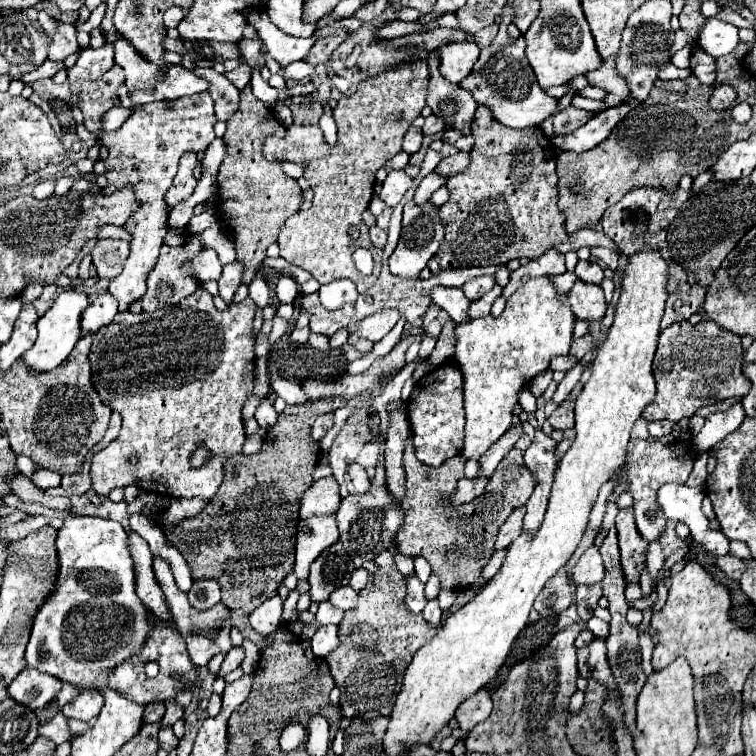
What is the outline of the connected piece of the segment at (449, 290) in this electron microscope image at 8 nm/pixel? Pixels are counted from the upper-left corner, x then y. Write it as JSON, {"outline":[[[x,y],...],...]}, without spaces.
{"outline":[[[436,287],[434,293],[430,293],[430,297],[434,299],[434,303],[440,309],[444,309],[450,315],[450,319],[454,323],[460,325],[460,323],[470,321],[470,315],[468,315],[470,301],[462,293],[462,289],[456,289],[456,287]]]}

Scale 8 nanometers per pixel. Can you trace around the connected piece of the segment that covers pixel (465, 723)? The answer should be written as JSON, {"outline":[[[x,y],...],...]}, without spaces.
{"outline":[[[480,689],[474,697],[466,699],[458,711],[456,711],[456,719],[460,723],[460,729],[472,729],[474,725],[478,725],[480,721],[488,719],[492,711],[492,699],[488,695],[486,689]]]}

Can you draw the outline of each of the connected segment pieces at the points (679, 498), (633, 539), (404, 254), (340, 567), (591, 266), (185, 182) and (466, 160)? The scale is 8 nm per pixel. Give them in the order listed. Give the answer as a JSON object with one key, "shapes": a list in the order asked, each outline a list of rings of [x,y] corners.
{"shapes":[[[[664,485],[658,491],[658,503],[672,521],[684,521],[690,527],[692,539],[700,543],[714,557],[728,555],[730,541],[722,531],[710,529],[708,517],[702,513],[700,505],[706,497],[706,487],[688,487],[688,485]]],[[[632,509],[618,511],[616,517],[616,529],[618,529],[618,545],[620,545],[620,561],[622,561],[622,573],[626,583],[638,583],[640,573],[646,563],[648,553],[648,541],[642,539]]],[[[408,201],[404,205],[402,235],[400,235],[398,247],[394,249],[394,253],[388,259],[390,273],[396,277],[402,277],[402,279],[416,279],[420,275],[420,271],[426,267],[426,263],[438,251],[442,239],[444,239],[444,231],[442,231],[442,223],[438,217],[438,209],[430,207],[430,203],[426,203],[426,207],[418,207],[414,201]]],[[[334,543],[312,563],[310,569],[310,597],[314,603],[322,603],[330,597],[330,593],[342,585],[348,585],[350,575],[354,571],[354,563],[350,555],[346,555],[342,543]]],[[[578,261],[578,265],[576,265],[576,277],[582,279],[584,283],[600,285],[602,279],[604,279],[604,273],[602,273],[600,265],[594,263],[594,261]]],[[[184,155],[184,157],[180,159],[178,175],[176,175],[172,187],[170,187],[170,189],[166,191],[166,195],[164,195],[164,201],[166,201],[170,207],[174,207],[174,205],[180,203],[180,201],[186,201],[186,199],[194,193],[194,189],[196,189],[194,167],[196,167],[196,163],[198,163],[196,155]]],[[[458,151],[456,155],[450,155],[450,157],[442,159],[440,165],[436,167],[436,173],[442,175],[444,179],[450,179],[450,177],[462,173],[468,165],[470,165],[470,155],[464,153],[464,151]]]]}

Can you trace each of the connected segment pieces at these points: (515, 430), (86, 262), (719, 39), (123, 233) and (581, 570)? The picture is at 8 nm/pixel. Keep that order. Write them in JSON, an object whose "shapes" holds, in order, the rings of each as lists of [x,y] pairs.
{"shapes":[[[[518,425],[518,427],[512,427],[510,431],[506,431],[506,435],[502,435],[484,455],[482,455],[482,459],[478,459],[478,463],[480,463],[480,475],[478,477],[486,477],[486,479],[490,479],[492,477],[492,473],[494,473],[494,469],[496,469],[496,465],[502,461],[502,457],[514,447],[514,443],[520,439],[520,435],[522,435],[522,427]]],[[[86,255],[80,263],[80,269],[78,269],[78,277],[80,279],[88,279],[88,277],[96,277],[96,267],[92,263],[92,257]]],[[[716,17],[708,19],[708,23],[704,25],[698,43],[700,47],[710,53],[712,57],[722,57],[728,55],[730,51],[734,51],[734,47],[738,45],[738,29],[726,21],[720,21]]],[[[105,225],[98,231],[97,239],[122,239],[130,242],[131,235],[123,228],[114,225]]],[[[596,545],[588,547],[582,557],[578,559],[578,563],[572,567],[572,579],[576,585],[584,583],[584,585],[592,585],[592,583],[600,583],[604,577],[604,565],[602,565],[602,557]]]]}

